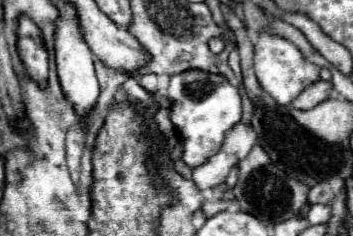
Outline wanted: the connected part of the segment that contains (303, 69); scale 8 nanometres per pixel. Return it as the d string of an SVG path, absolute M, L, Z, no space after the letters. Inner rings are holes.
M264 31L254 41L254 71L262 89L278 105L290 105L308 85L320 79L320 67L306 61L302 51L298 51L294 43L290 43L288 39L282 39L280 35L264 33Z

